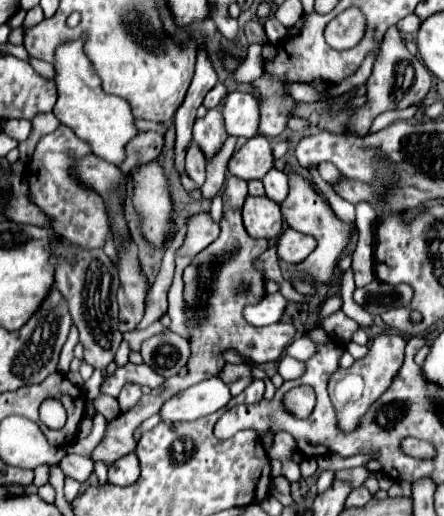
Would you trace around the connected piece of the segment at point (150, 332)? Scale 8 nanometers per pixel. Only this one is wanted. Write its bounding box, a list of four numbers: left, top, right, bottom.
[124,322,164,352]

